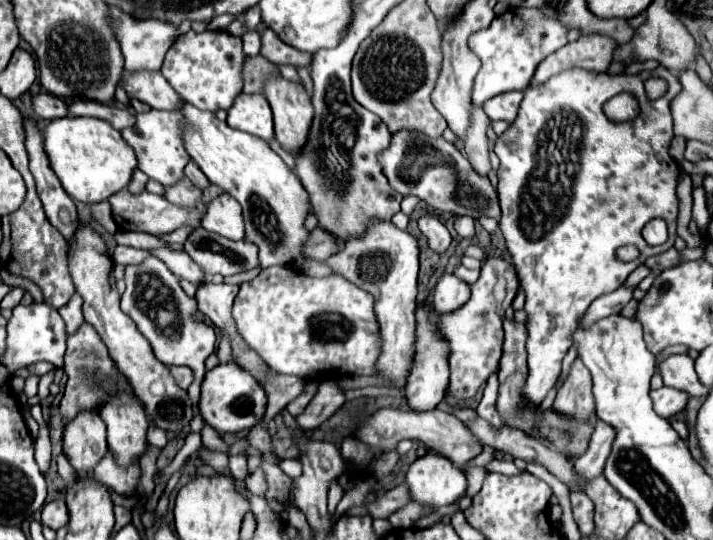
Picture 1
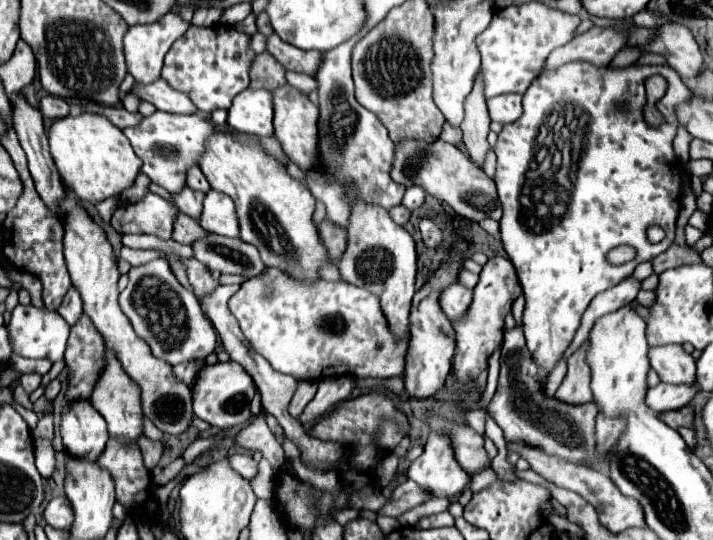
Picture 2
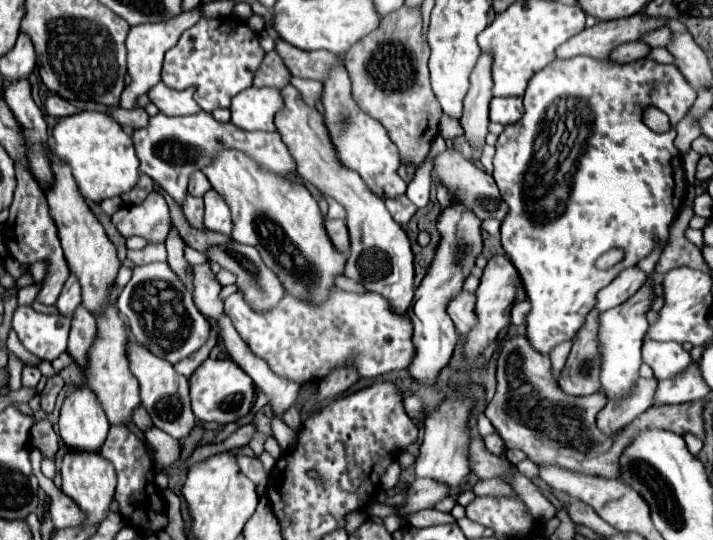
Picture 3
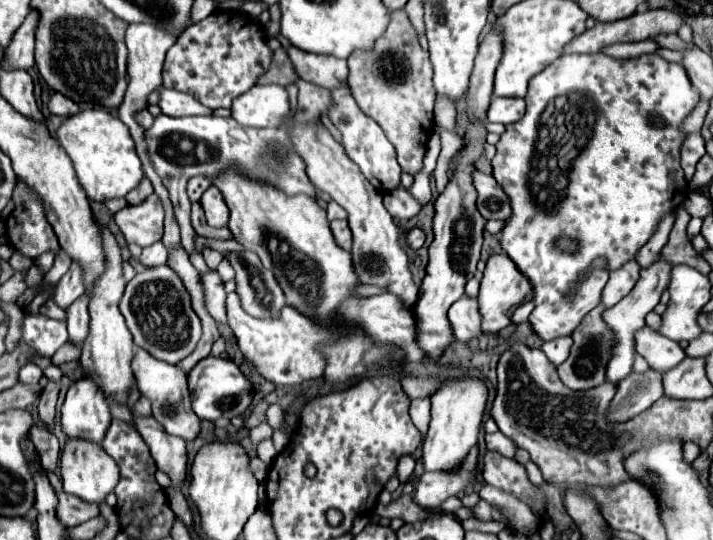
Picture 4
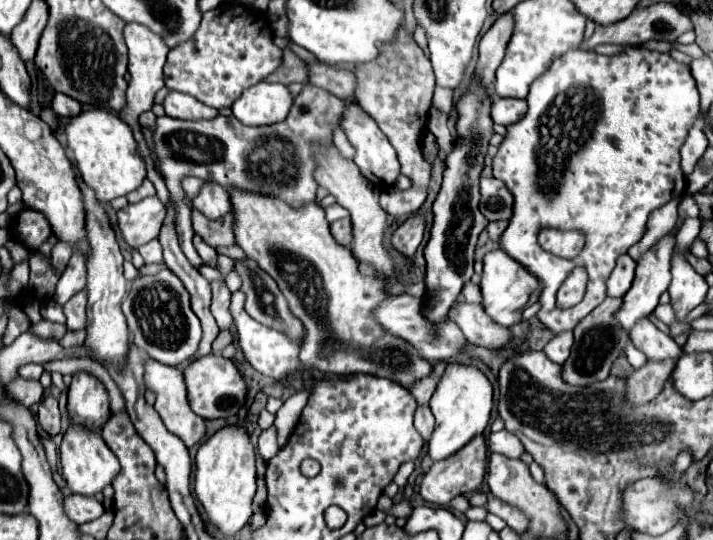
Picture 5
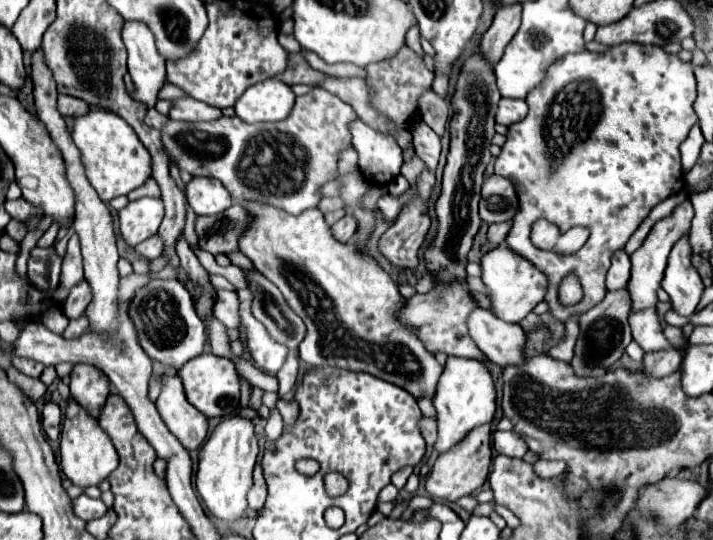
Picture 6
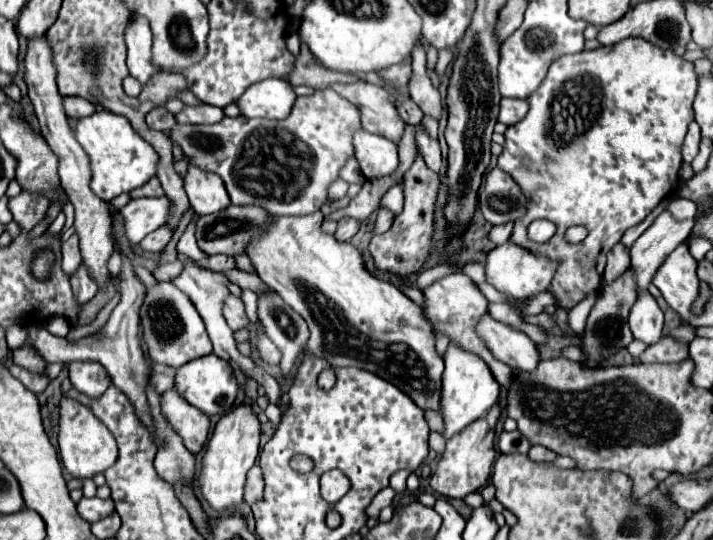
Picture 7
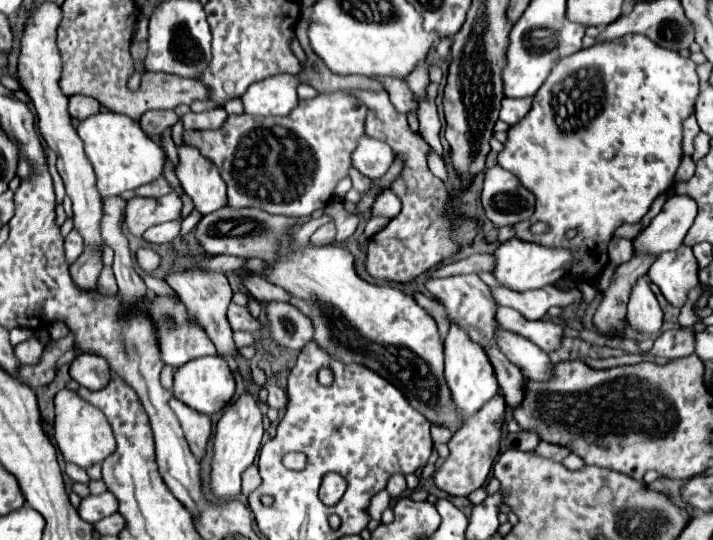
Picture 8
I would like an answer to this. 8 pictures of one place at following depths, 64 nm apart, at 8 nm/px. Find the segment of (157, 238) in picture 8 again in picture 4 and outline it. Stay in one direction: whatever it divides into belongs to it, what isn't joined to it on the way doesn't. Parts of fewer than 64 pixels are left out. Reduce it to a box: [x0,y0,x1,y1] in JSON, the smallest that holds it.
[138,242,168,266]

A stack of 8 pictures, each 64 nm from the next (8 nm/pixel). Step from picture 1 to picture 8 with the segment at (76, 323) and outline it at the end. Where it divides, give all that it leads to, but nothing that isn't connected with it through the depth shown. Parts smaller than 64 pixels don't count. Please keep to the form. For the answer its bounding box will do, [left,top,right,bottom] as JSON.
[64,230,84,264]

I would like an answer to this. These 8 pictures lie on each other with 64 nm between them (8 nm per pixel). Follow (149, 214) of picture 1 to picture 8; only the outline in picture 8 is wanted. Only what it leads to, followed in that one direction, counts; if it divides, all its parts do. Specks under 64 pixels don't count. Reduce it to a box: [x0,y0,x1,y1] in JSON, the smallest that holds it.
[126,194,182,238]

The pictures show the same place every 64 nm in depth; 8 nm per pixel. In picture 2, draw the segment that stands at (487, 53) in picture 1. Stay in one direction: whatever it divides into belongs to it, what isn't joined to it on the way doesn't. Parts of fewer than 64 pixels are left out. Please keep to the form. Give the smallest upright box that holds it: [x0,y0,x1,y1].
[476,4,578,98]

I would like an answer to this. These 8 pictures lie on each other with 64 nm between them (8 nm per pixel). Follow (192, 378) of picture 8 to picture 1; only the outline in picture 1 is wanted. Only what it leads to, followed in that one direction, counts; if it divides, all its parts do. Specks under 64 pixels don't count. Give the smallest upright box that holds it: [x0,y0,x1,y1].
[200,364,266,434]

